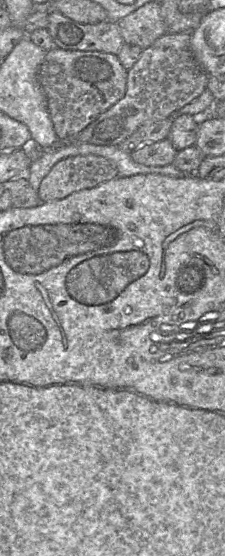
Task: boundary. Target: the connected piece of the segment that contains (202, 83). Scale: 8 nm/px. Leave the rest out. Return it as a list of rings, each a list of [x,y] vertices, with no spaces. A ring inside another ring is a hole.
[[[191,32],[165,34],[142,50],[139,60],[127,71],[125,96],[99,115],[84,130],[72,138],[58,140],[50,148],[42,149],[34,143],[23,147],[32,161],[47,151],[55,151],[68,144],[118,146],[142,125],[173,118],[177,111],[198,98],[207,87],[209,75],[199,66],[191,48]]]

